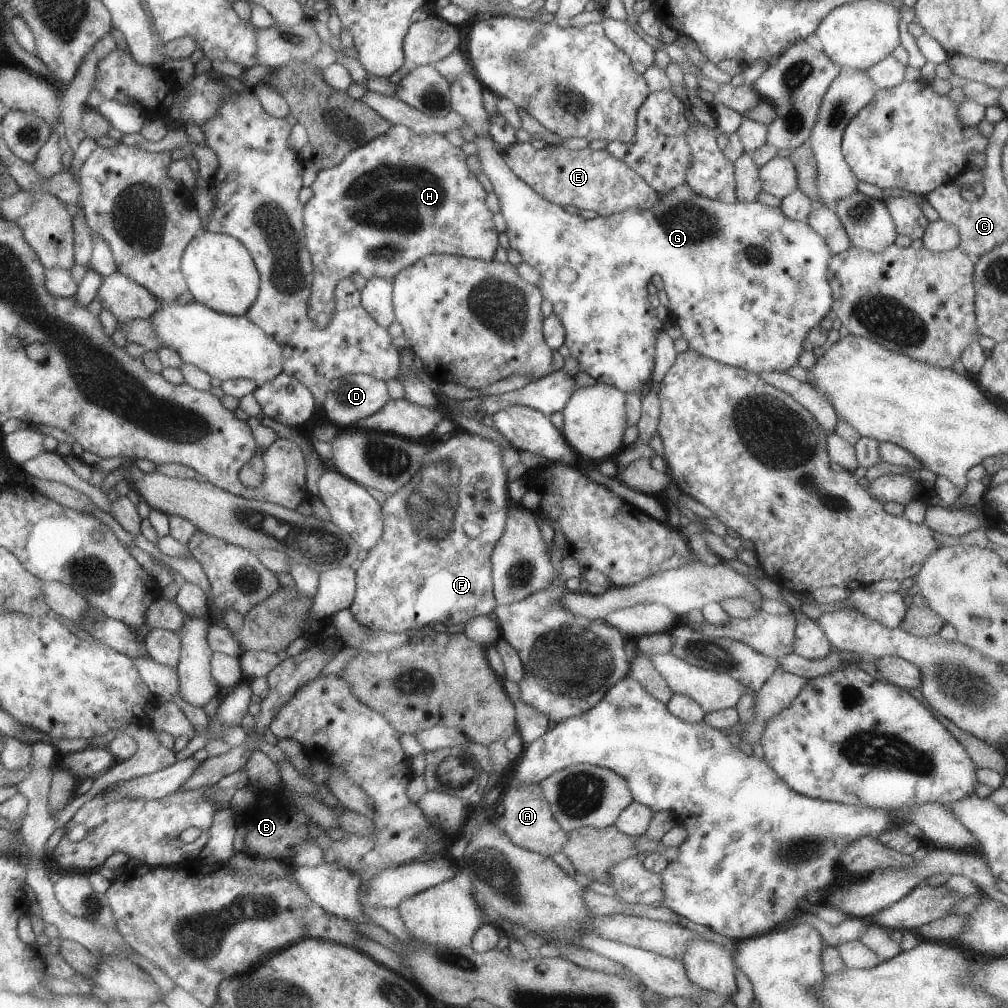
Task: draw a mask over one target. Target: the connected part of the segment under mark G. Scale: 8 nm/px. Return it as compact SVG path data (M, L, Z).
M474 72L462 73L455 81L451 82L451 107L453 112L461 114L467 126L470 126L477 134L478 140L474 141L478 145L478 156L481 162L482 172L486 174L494 187L494 192L501 202L501 213L507 222L506 234L509 238L511 248L518 250L523 262L534 266L540 273L537 287L542 292L544 299L553 304L553 313L558 316L565 328L565 345L569 348L571 356L579 364L579 370L585 372L589 379L596 383L604 383L615 386L622 392L640 393L642 388L648 384L650 376L653 376L655 366L655 345L657 336L662 330L663 322L658 318L656 308L653 308L648 299L648 282L652 282L654 275L660 275L665 282L665 291L669 296L670 309L673 312L677 325L683 332L683 338L687 340L689 348L705 357L717 360L725 365L732 365L752 371L782 373L798 364L799 359L804 354L802 342L808 336L809 330L820 321L832 313L833 303L832 289L828 282L829 264L833 254L826 241L807 222L790 220L781 207L772 207L754 201L734 204L712 200L696 194L688 185L677 186L666 195L659 196L659 201L651 209L631 208L612 216L601 217L598 215L593 219L582 218L579 214L571 214L560 205L555 205L540 196L530 185L527 185L521 178L518 178L513 170L504 162L503 154L496 151L493 146L494 140L488 138L489 115L482 103L483 84L478 80Z

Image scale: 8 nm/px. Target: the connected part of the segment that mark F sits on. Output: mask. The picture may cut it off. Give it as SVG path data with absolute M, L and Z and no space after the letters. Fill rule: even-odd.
M458 430L452 434L447 442L438 442L431 450L429 450L420 465L420 470L412 477L408 484L402 489L397 490L393 495L387 495L387 501L382 506L383 517L385 518L385 528L382 538L369 549L368 557L356 571L357 589L354 600L350 605L350 612L355 619L369 628L372 633L404 633L406 630L420 630L424 626L436 626L439 622L444 626L452 626L453 624L461 624L464 626L473 618L490 615L498 606L495 594L493 593L492 563L491 556L496 546L496 542L504 534L507 513L509 512L509 493L508 484L510 482L507 469L502 465L503 446L493 440L484 438L482 435L471 433L464 430Z

